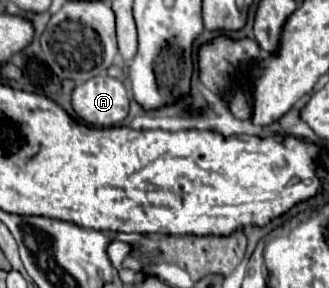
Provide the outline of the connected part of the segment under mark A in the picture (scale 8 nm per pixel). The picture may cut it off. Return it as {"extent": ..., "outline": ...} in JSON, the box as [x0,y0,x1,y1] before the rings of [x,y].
{"extent":[72,76,128,126],"outline":[[[110,76],[90,78],[72,92],[74,112],[92,126],[118,126],[128,116],[128,90]]]}

